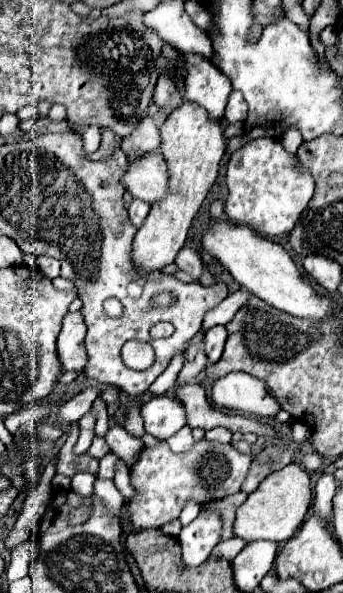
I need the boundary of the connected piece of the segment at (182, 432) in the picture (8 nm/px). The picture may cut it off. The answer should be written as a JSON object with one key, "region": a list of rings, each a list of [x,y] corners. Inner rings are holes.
{"region":[[[181,427],[175,435],[171,435],[169,439],[167,439],[167,443],[169,443],[169,447],[171,447],[171,451],[175,451],[175,453],[179,453],[179,451],[189,451],[191,447],[193,447],[193,435],[191,435],[191,427]]]}

